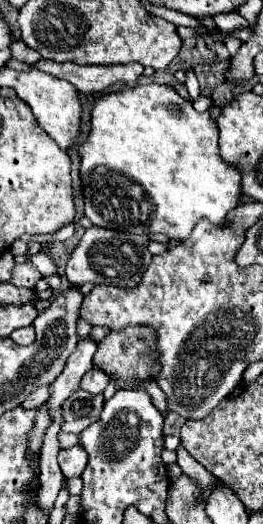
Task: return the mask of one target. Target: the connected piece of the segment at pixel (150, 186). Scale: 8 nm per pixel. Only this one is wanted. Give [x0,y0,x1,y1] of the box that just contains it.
[80,83,242,241]

